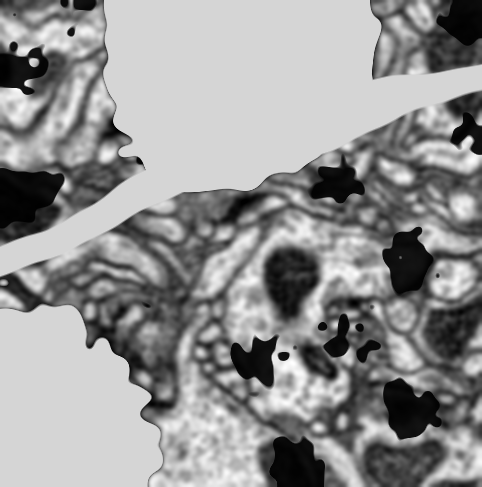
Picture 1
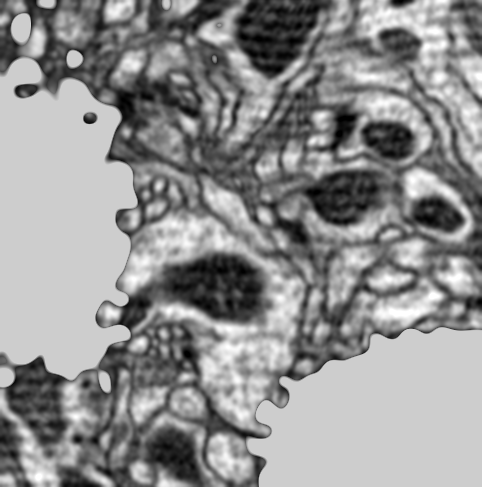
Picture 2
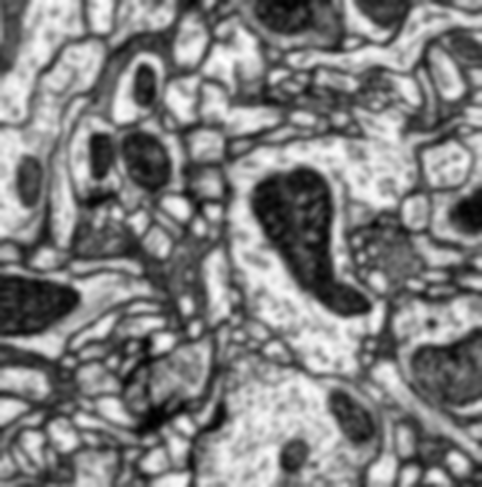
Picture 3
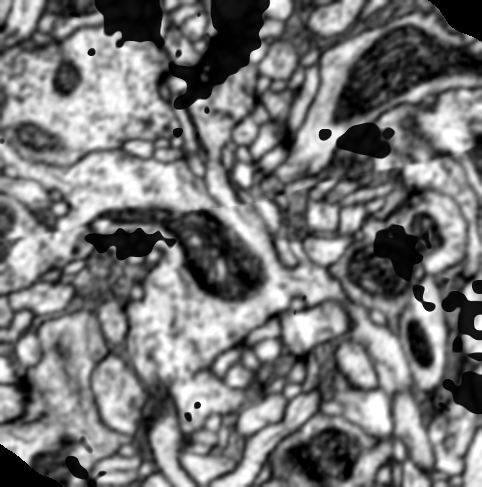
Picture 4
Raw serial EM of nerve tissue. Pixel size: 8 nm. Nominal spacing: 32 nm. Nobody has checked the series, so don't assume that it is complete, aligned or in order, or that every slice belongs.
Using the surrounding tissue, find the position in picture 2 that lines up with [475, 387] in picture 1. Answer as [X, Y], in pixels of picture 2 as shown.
[115, 472]

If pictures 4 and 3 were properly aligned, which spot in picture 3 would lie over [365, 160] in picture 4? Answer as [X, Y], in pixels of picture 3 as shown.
[79, 248]

